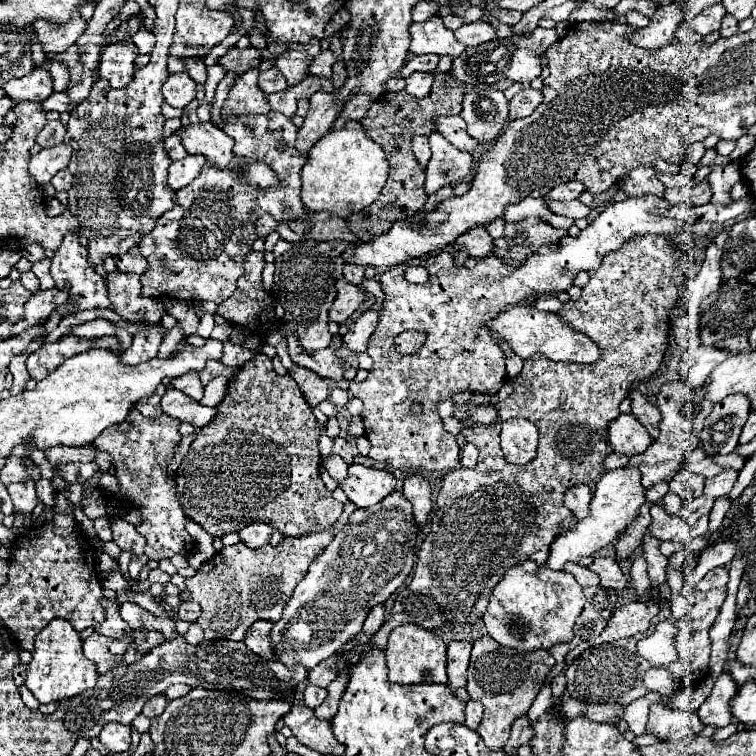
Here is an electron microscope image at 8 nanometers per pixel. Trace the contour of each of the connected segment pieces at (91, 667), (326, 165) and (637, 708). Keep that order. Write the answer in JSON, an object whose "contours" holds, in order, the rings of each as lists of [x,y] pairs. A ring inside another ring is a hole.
{"contours":[[[[56,617],[54,621],[50,621],[50,625],[46,625],[46,629],[42,629],[36,637],[32,663],[28,665],[28,677],[24,685],[32,691],[32,695],[40,703],[50,703],[92,689],[96,685],[96,679],[98,679],[98,671],[94,661],[86,659],[82,653],[80,633],[74,631],[66,619]]],[[[348,121],[340,131],[326,133],[308,153],[302,175],[302,203],[308,211],[326,211],[334,217],[348,219],[370,205],[388,179],[388,159],[378,143],[368,139],[360,121]]],[[[646,695],[642,699],[636,699],[632,703],[628,703],[624,707],[624,713],[620,715],[620,719],[624,719],[628,725],[630,725],[630,731],[636,733],[636,735],[642,735],[644,729],[646,729],[646,723],[648,723],[648,711],[650,711],[650,705],[652,705],[654,697],[652,695]]]]}

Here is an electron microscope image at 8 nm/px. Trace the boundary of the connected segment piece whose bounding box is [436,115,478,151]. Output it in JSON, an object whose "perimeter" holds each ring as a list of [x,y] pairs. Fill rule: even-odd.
{"perimeter":[[[438,117],[436,119],[436,131],[442,133],[454,147],[462,151],[474,151],[478,141],[466,133],[466,121],[458,117]]]}

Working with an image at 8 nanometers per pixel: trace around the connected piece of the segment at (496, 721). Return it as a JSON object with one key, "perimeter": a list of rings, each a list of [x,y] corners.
{"perimeter":[[[482,637],[474,641],[472,659],[468,667],[466,691],[470,699],[484,705],[484,717],[480,721],[480,735],[488,743],[490,751],[500,751],[510,737],[510,727],[516,719],[524,717],[532,707],[546,675],[554,669],[556,659],[548,651],[514,651],[498,645],[492,637]]]}

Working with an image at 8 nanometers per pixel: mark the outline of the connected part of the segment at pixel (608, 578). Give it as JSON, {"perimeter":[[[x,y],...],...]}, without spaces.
{"perimeter":[[[602,557],[602,559],[594,559],[594,563],[590,565],[590,569],[594,573],[598,573],[600,577],[600,585],[608,587],[608,589],[624,589],[626,587],[626,577],[620,571],[620,565],[616,559],[612,557]]]}

